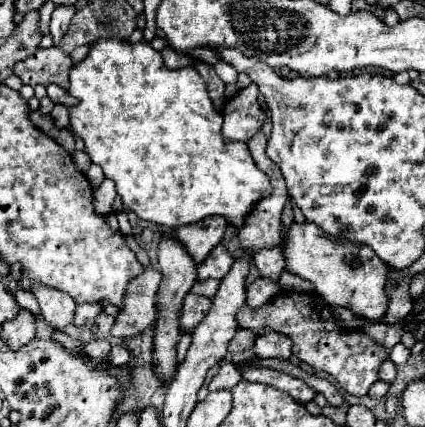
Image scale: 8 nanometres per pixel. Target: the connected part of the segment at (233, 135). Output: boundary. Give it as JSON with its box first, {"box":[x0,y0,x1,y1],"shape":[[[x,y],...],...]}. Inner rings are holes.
{"box":[223,84,265,142],"shape":[[[249,84],[235,98],[227,100],[223,108],[223,136],[227,142],[247,142],[265,122],[265,112],[259,106],[259,88]]]}

